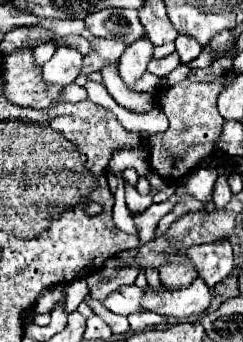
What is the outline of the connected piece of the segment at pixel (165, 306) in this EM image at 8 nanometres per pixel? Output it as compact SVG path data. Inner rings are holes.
M199 277L193 279L189 287L179 291L167 291L167 289L155 291L147 287L143 293L143 309L175 319L199 317L209 309L209 303L211 303L209 287Z

